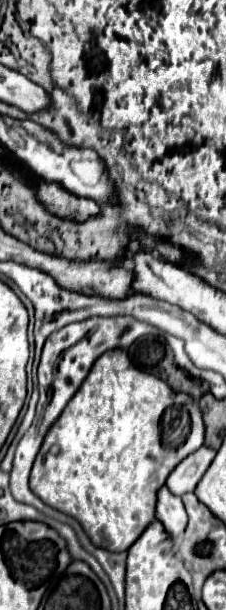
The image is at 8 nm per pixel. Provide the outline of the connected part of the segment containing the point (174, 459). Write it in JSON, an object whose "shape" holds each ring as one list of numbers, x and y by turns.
{"shape":[[113,349,113,351,107,351,105,355,101,355,101,359,97,359,97,363,93,363,89,375,87,375,85,383,79,387,77,395,73,395,73,399,69,401,69,407,65,407,65,411,59,415,59,419,49,427,49,431,45,435,41,445,41,455,37,455,37,459,33,463,31,477,29,477,33,493,37,497,41,497,47,505,51,505,51,507,55,507,63,513,73,515,81,523,81,527,85,529,85,533,89,535,93,545,105,547,109,551,127,551,137,541,137,537,145,531,145,527,155,519,157,491,165,483,167,475,173,471,173,467,179,461,183,461,189,453,197,451,205,443,205,425,203,425,203,419,201,419,199,405,189,395,183,395,183,401,175,401,175,395,177,393,163,379,159,379,154,374,133,365,129,355,123,349]]}

